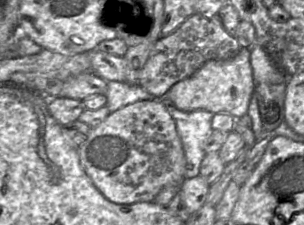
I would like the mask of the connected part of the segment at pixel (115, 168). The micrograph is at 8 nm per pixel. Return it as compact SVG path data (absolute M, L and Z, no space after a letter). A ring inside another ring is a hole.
M160 99L140 100L132 104L128 104L112 113L110 113L99 125L90 130L86 140L79 146L80 163L94 184L94 186L102 193L102 195L111 202L118 204L134 204L137 202L152 202L158 193L166 186L175 185L180 187L185 179L186 158L183 145L179 137L176 124L169 113L166 102Z

